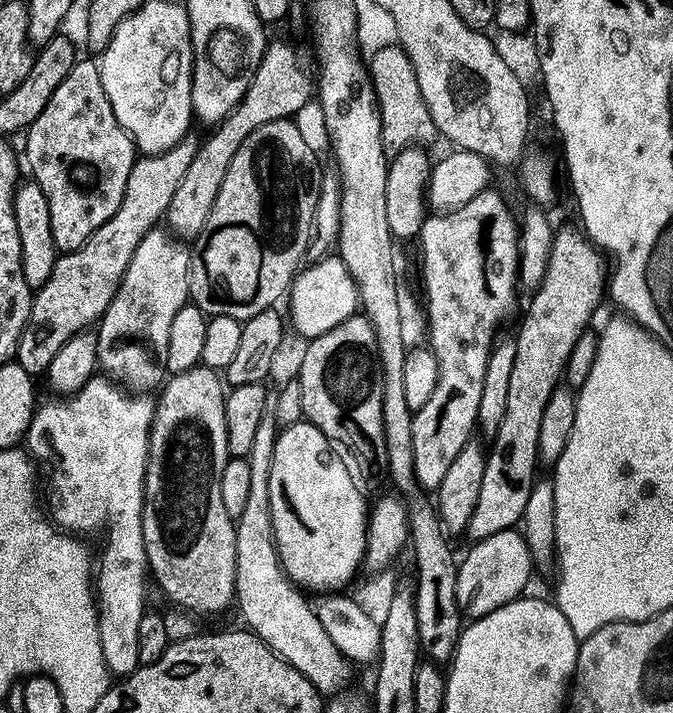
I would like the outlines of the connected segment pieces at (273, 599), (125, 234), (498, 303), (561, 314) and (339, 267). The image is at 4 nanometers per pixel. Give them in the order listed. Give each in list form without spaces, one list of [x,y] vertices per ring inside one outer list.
[[[269,389],[265,393],[262,419],[258,422],[257,433],[254,434],[254,443],[248,457],[250,466],[249,497],[246,498],[245,509],[235,521],[235,601],[249,631],[255,633],[260,640],[266,642],[272,650],[284,660],[290,662],[308,681],[319,690],[322,696],[337,695],[343,688],[344,682],[352,670],[349,661],[341,654],[330,634],[326,633],[318,621],[313,605],[304,598],[305,593],[285,575],[280,565],[280,557],[276,550],[276,540],[273,538],[273,519],[270,515],[269,470],[272,461],[273,448],[279,435],[280,425],[277,422],[278,390]]]
[[[183,136],[173,148],[156,156],[141,155],[130,170],[130,178],[126,178],[126,194],[122,194],[122,206],[114,218],[102,222],[78,250],[57,255],[50,278],[35,289],[28,325],[16,347],[15,359],[22,370],[34,378],[39,377],[39,372],[47,373],[54,354],[62,350],[66,341],[74,333],[95,325],[104,315],[122,282],[126,266],[130,266],[130,258],[134,258],[134,250],[138,250],[138,242],[161,223],[170,198],[174,198],[174,190],[178,190],[178,182],[182,182],[190,162],[194,162],[194,154],[201,146],[194,136]]]
[[[487,190],[460,208],[429,215],[420,228],[419,242],[420,280],[424,283],[424,300],[428,303],[427,343],[440,364],[440,376],[433,394],[412,417],[412,450],[417,485],[421,489],[435,490],[440,487],[446,470],[450,470],[450,462],[454,462],[462,446],[473,439],[472,427],[480,416],[480,403],[486,391],[486,366],[497,339],[496,331],[512,308],[511,298],[498,285],[488,285],[488,256],[492,260],[519,261],[520,230],[507,202],[494,190]]]
[[[579,227],[576,228],[555,229],[544,277],[539,288],[531,293],[532,301],[529,302],[528,313],[520,324],[520,333],[515,333],[514,370],[510,370],[510,382],[506,385],[505,392],[508,393],[504,396],[504,417],[496,428],[496,441],[493,442],[492,448],[490,444],[490,451],[484,462],[482,491],[478,494],[478,506],[474,506],[474,514],[470,514],[466,533],[469,541],[485,540],[490,538],[490,534],[516,528],[523,521],[526,504],[538,474],[538,426],[542,426],[542,410],[546,410],[550,394],[561,383],[564,367],[570,358],[570,350],[574,350],[578,338],[586,331],[585,325],[580,325],[580,312],[594,311],[599,306],[600,299],[605,299],[605,257],[601,249],[597,248]]]
[[[328,254],[312,263],[316,264],[309,263],[292,281],[290,295],[286,300],[286,305],[292,311],[291,327],[293,324],[304,338],[321,336],[334,330],[334,326],[357,315],[360,304],[360,294],[354,278],[347,272],[339,255]]]

